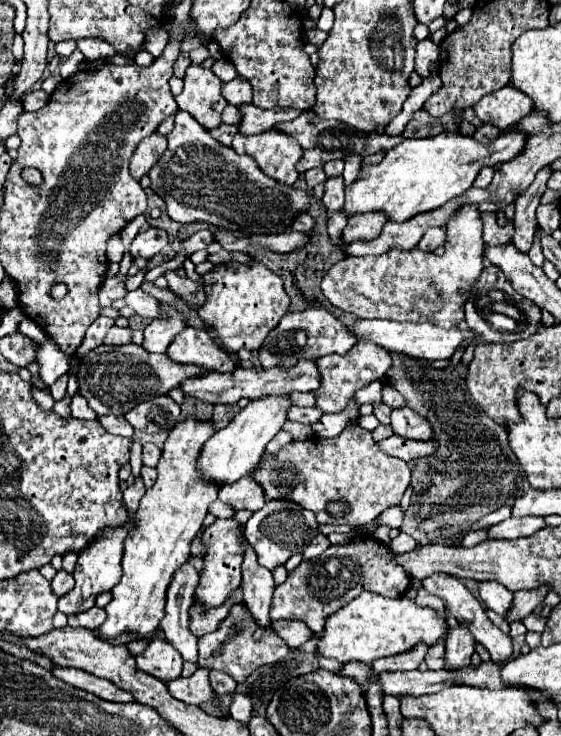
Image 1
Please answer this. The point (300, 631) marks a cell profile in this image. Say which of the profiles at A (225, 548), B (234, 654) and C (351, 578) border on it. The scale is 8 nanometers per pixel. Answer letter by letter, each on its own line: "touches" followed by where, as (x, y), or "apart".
A: apart
B: touches (281, 637)
C: touches (296, 620)

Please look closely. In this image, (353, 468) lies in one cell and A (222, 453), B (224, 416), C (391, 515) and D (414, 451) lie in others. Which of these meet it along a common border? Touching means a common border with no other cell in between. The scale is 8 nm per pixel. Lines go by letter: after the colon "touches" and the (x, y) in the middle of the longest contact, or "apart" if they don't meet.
A: touches (257, 463)
B: apart
C: touches (384, 509)
D: touches (389, 454)

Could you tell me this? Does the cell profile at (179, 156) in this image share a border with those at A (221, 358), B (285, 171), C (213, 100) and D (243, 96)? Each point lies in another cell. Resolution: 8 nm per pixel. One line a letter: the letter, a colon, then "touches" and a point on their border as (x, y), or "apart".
A: apart
B: touches (260, 168)
C: touches (194, 117)
D: apart

